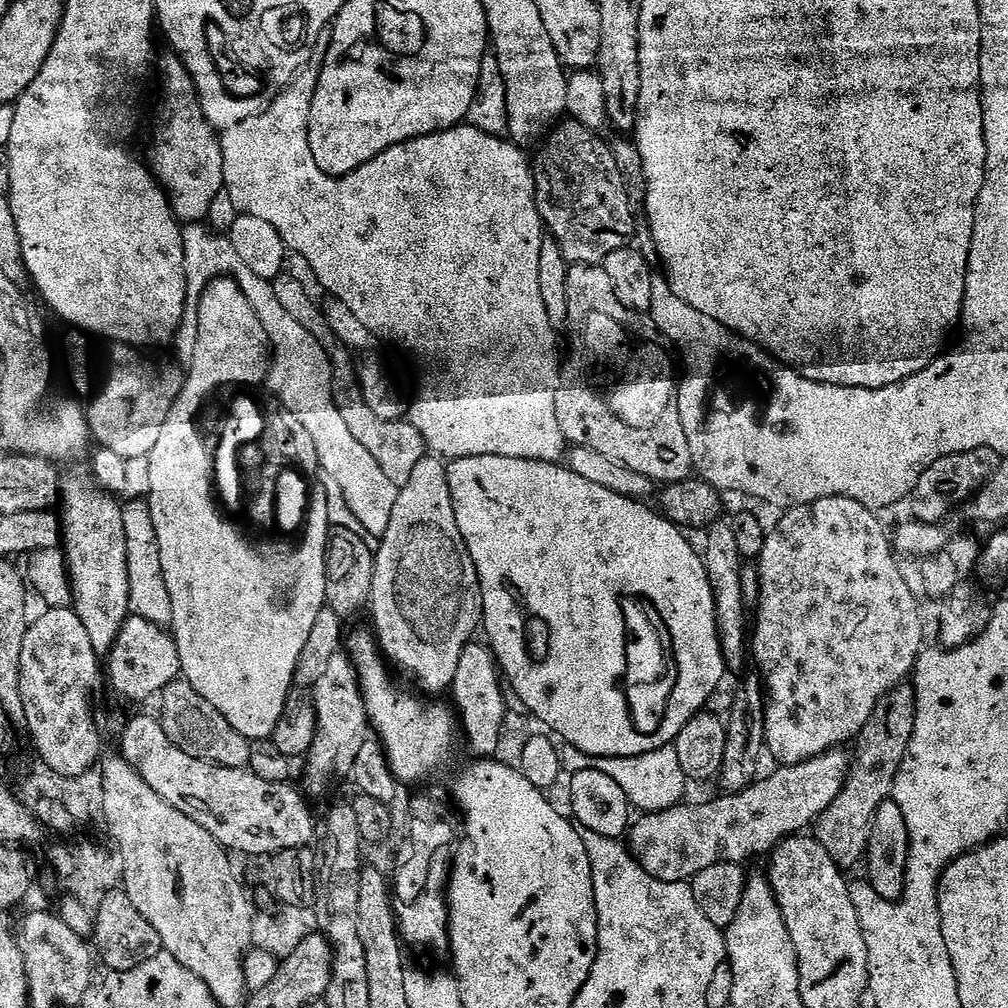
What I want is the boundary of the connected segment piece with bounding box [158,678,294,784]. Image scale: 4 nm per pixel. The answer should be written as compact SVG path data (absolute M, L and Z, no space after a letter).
M177 678L164 687L159 693L160 712L158 719L166 738L178 746L190 758L205 760L211 764L217 764L223 768L249 768L258 778L266 778L266 782L289 783L293 778L292 766L294 760L282 754L271 739L248 741L245 736L238 734L226 718L194 686L190 686L187 680Z

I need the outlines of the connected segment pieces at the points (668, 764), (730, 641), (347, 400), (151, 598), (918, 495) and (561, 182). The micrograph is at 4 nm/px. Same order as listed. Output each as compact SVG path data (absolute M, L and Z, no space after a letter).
M568 746L560 752L560 763L569 773L575 774L586 770L598 770L602 774L610 774L618 786L626 794L629 805L633 809L641 808L641 813L661 812L674 808L685 799L684 787L689 786L690 780L684 775L678 760L675 747L659 748L641 756L588 756L577 748Z
M717 521L706 532L706 548L702 550L707 580L715 598L716 625L719 630L720 649L723 652L725 669L729 672L740 671L748 659L748 632L746 630L746 611L748 605L743 600L741 574L744 559L735 544L732 527L725 521Z
M333 371L332 392L343 424L348 427L354 440L377 459L391 482L397 486L410 482L410 474L414 474L414 466L418 466L418 462L422 462L426 455L426 445L420 431L411 424L411 421L386 420L374 415L372 408L363 398L355 371L353 373Z
M143 499L130 500L123 505L123 510L126 550L128 551L128 581L130 582L129 609L135 615L144 618L146 622L154 622L161 626L171 625L170 594L166 590L166 582L162 574L160 551L148 505Z
M979 448L978 450L966 450L962 454L950 454L922 474L918 478L918 486L910 497L912 504L911 515L921 520L924 524L938 524L947 521L948 511L951 508L959 509L961 505L972 499L980 488L992 477L996 469L1000 467L1002 456L994 448Z
M571 118L565 119L557 132L543 141L540 157L534 160L532 168L532 176L536 180L536 205L544 208L540 218L544 221L547 235L556 241L569 265L603 265L606 257L614 254L614 250L629 247L636 236L634 205L626 194L622 170L618 170L618 162L614 162L609 141L599 140L595 134L591 127L582 126Z

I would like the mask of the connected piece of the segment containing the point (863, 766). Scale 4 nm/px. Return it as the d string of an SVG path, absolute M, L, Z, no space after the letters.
M911 683L899 684L879 700L874 714L857 736L842 790L813 825L813 837L842 870L849 870L865 859L873 818L878 806L892 795L897 772L913 736L915 717L916 693Z

